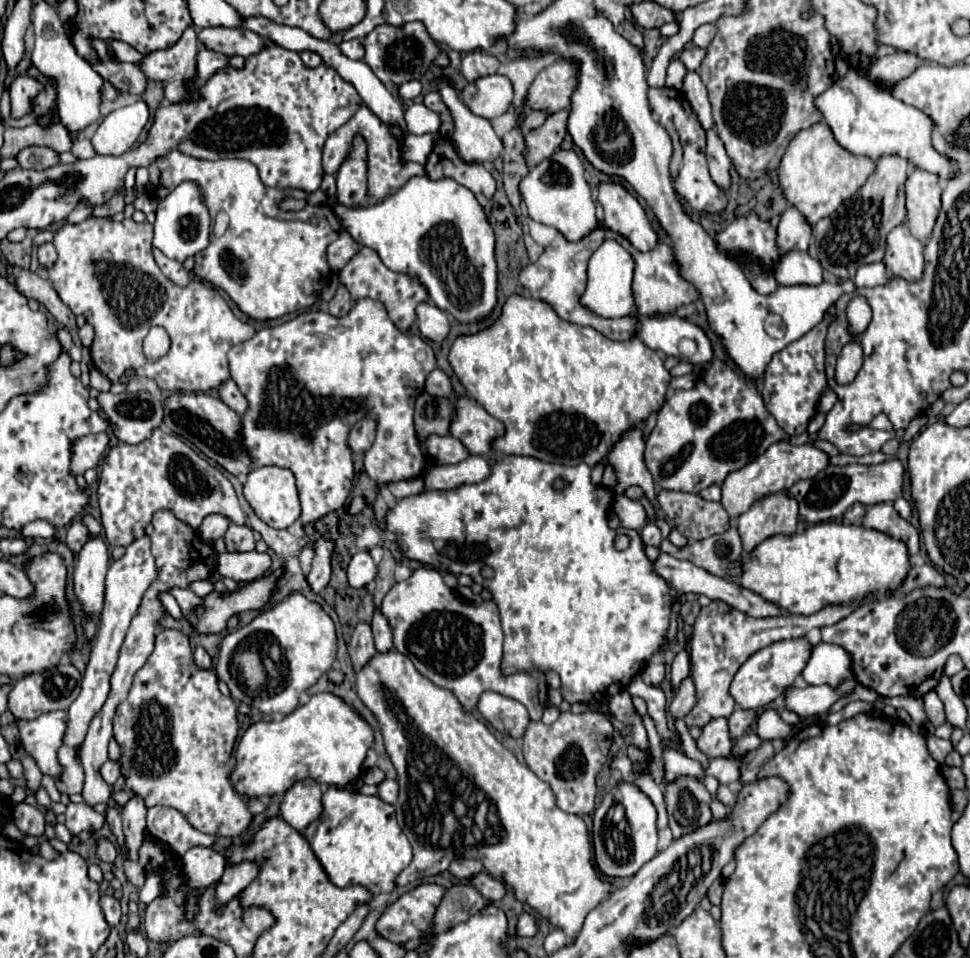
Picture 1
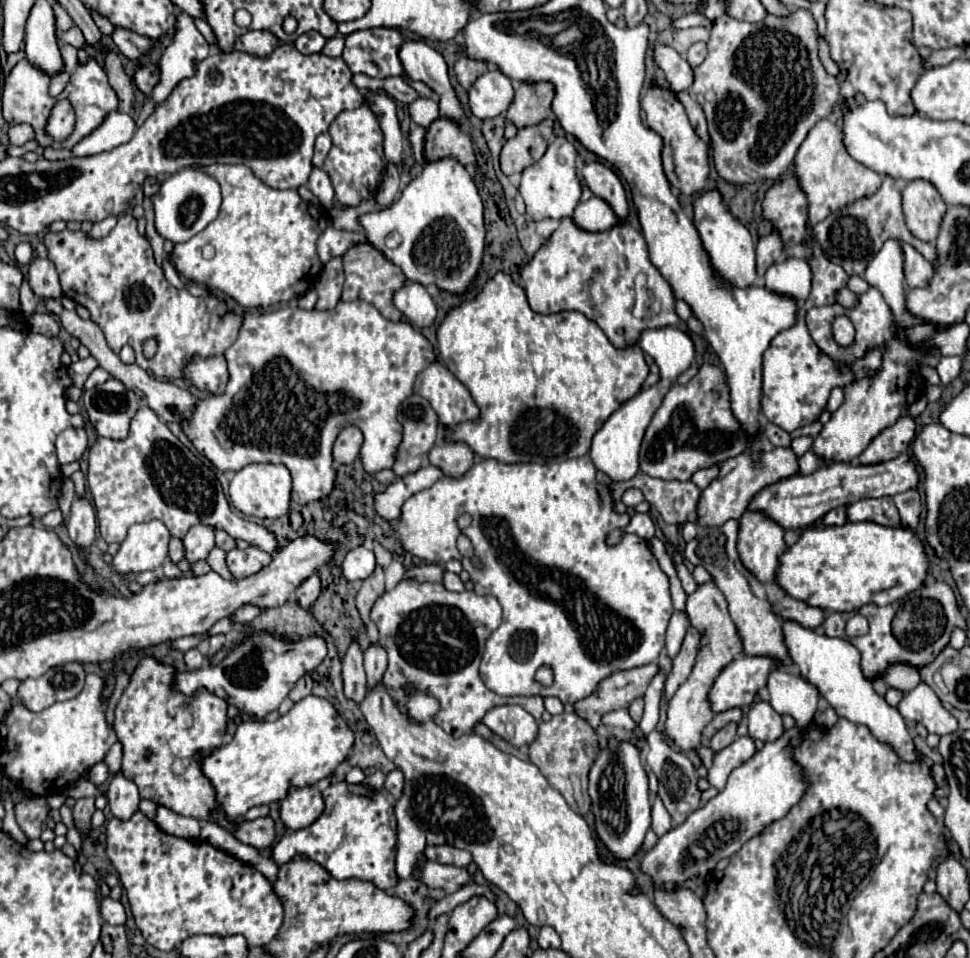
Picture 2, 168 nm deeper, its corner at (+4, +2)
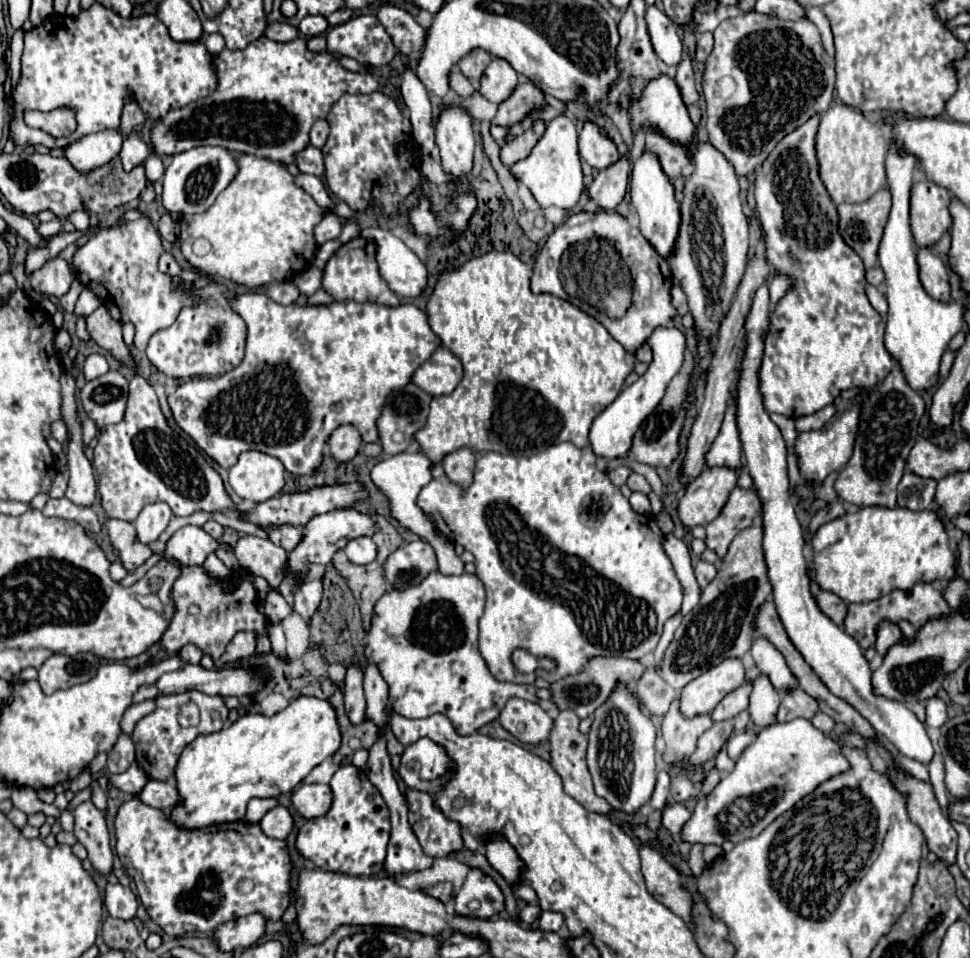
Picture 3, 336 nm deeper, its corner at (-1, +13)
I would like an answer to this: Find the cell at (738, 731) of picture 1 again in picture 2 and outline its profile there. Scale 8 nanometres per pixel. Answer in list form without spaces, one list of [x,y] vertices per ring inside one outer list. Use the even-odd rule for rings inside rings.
[[[729,722],[725,728],[721,728],[721,730],[709,740],[709,746],[717,752],[717,750],[729,746],[729,744],[735,740],[735,736],[737,736],[737,722]]]

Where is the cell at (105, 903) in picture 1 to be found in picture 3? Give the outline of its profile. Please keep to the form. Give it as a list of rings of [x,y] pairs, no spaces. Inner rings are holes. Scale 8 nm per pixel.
[[[120,883],[106,887],[104,905],[106,905],[108,913],[116,919],[134,919],[136,909],[138,909],[138,901],[136,901],[136,895],[132,893],[132,889],[124,887]]]

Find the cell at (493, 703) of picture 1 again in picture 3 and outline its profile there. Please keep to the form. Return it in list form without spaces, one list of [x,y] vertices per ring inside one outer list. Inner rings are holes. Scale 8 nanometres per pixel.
[[[516,697],[506,703],[498,721],[510,735],[528,745],[544,743],[554,727],[554,719],[540,705]]]

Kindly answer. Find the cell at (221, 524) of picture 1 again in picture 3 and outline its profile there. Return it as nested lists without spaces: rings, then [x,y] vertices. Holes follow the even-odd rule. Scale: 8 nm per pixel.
[[[186,525],[168,539],[164,559],[174,559],[180,565],[202,565],[204,559],[216,551],[216,547],[232,550],[230,545],[212,539],[202,527]]]

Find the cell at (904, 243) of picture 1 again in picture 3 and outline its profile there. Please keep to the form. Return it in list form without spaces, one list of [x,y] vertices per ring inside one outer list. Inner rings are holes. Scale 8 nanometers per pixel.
[[[918,249],[918,267],[920,267],[922,287],[928,291],[928,295],[932,295],[942,303],[952,301],[948,269],[932,249]]]

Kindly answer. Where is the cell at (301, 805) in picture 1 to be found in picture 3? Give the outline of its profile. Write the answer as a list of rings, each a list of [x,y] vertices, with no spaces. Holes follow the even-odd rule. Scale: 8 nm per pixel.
[[[322,783],[300,785],[298,791],[294,791],[292,795],[292,805],[304,819],[314,819],[328,813],[332,805],[330,785],[322,785]]]

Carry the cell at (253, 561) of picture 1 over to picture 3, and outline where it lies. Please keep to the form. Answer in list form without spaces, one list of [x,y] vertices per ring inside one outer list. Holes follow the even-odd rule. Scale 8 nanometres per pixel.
[[[246,535],[238,539],[234,555],[244,569],[252,575],[264,577],[270,587],[278,587],[284,579],[284,563],[288,563],[288,553],[274,545],[270,539],[260,539]]]

